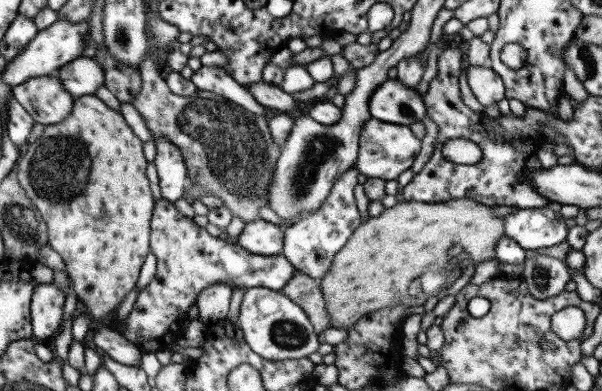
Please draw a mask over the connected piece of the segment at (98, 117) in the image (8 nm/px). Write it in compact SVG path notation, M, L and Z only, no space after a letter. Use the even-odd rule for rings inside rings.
M94 94L75 99L72 111L60 123L46 126L35 143L29 143L21 150L17 161L18 181L46 222L49 245L61 255L66 264L78 304L96 320L116 310L136 286L140 268L149 252L150 219L155 200L146 176L147 163L143 141L119 111L106 106ZM106 217L108 221L100 225L98 221Z

